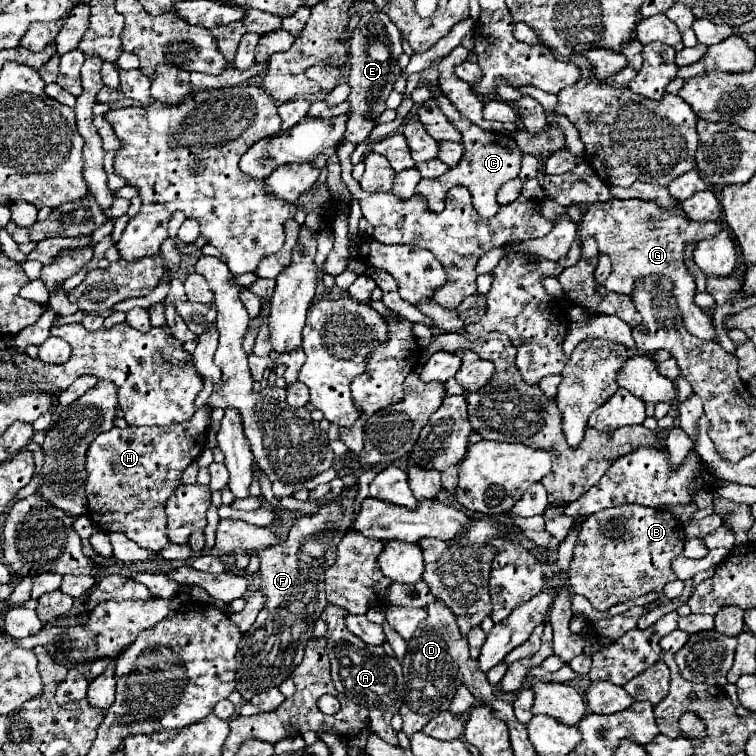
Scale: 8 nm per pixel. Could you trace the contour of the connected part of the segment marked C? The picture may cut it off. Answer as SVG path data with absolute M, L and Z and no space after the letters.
M433 87L433 91L437 93L437 103L439 103L441 111L461 131L461 135L463 135L461 143L465 147L465 155L463 155L463 159L461 159L461 163L457 167L447 169L447 173L443 173L441 177L437 177L437 179L421 179L415 191L421 193L427 199L427 205L429 205L431 211L441 211L443 209L445 193L451 187L455 187L455 185L463 185L463 187L467 187L471 191L473 205L475 205L477 213L481 217L489 219L501 207L497 203L497 191L499 191L499 187L519 175L521 149L515 145L515 141L507 141L507 139L511 139L509 135L505 135L505 133L493 133L493 131L483 131L477 125L473 125L471 121L467 121L465 117L461 117L459 111L447 101L447 97L441 93L439 87Z

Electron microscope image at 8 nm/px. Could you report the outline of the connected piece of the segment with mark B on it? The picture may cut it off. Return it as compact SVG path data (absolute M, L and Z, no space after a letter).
M631 503L603 509L601 513L593 513L591 517L587 517L581 525L575 557L571 561L569 575L567 575L567 587L571 593L579 593L587 597L597 611L607 611L617 603L625 603L629 599L637 599L647 593L661 593L667 583L677 579L677 575L671 569L671 561L683 555L683 545L685 545L683 527L671 511L651 509L643 505L631 505Z

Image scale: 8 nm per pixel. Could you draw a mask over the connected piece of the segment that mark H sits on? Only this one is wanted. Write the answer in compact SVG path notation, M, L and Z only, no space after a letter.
M199 409L185 425L169 427L113 427L95 437L87 449L87 503L89 517L103 531L125 533L139 547L159 553L167 541L165 503L181 483L181 473L205 449L209 411Z

